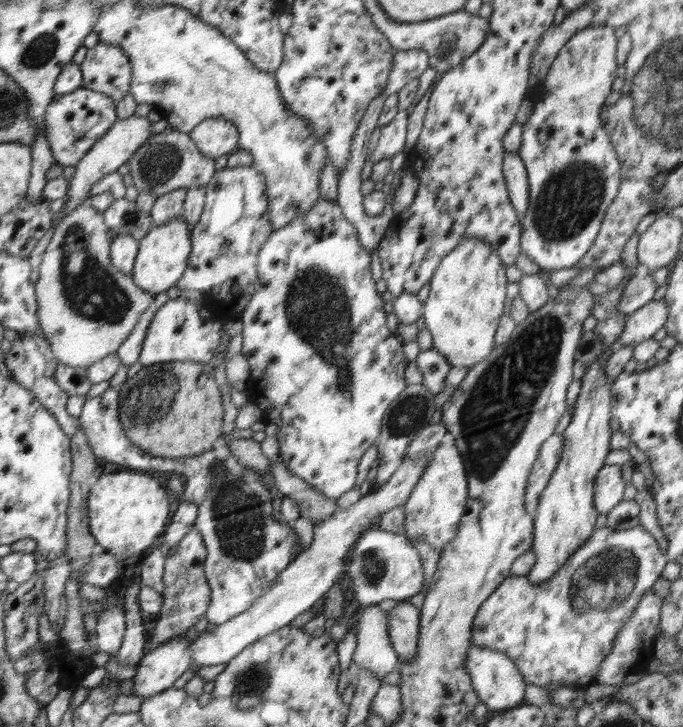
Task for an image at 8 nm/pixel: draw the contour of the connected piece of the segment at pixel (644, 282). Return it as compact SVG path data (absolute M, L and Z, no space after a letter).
M649 274L646 276L634 275L623 290L618 310L626 316L636 312L642 306L653 301L656 289L656 283Z

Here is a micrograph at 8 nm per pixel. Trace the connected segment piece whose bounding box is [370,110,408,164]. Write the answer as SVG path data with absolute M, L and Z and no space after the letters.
M400 110L388 125L381 128L376 151L370 154L370 162L376 164L384 158L392 158L402 152L408 122L407 110Z

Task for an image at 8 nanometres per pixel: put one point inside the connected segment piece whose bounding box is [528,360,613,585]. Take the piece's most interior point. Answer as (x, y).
(565, 518)

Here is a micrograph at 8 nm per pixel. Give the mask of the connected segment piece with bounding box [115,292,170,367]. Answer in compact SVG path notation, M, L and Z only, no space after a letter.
M166 292L155 295L152 304L141 314L141 317L132 329L132 332L128 335L128 338L118 347L118 351L115 354L118 355L120 364L130 367L139 361L140 352L142 351L142 345L144 344L150 322L152 322L152 318L154 318L156 312L169 299Z

